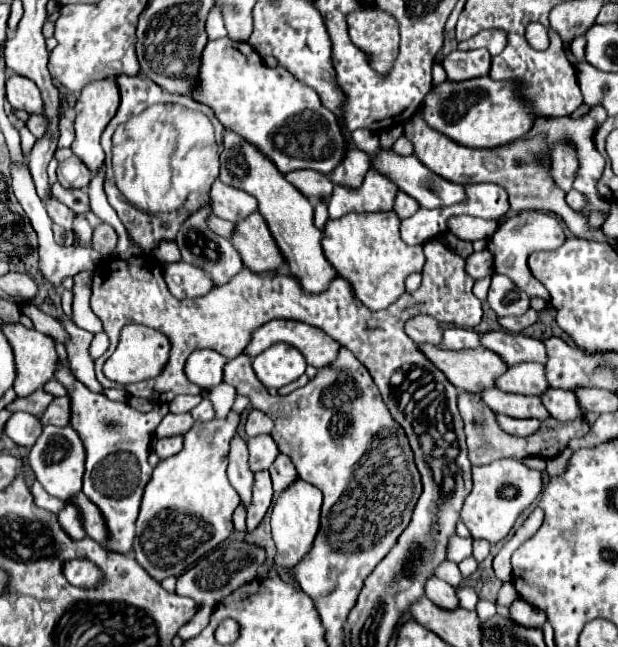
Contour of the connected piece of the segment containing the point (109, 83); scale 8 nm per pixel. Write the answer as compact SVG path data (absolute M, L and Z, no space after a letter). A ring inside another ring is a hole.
M103 79L103 81L93 81L89 83L77 99L75 105L75 141L71 145L71 151L87 165L87 169L95 175L105 159L105 153L99 145L99 137L103 133L103 129L107 127L107 123L113 119L113 115L117 113L119 107L119 89L117 89L117 81L115 79Z

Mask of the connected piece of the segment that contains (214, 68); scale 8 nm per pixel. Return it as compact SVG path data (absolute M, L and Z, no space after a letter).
M229 37L209 41L201 55L199 75L201 75L201 83L199 89L193 93L193 97L209 105L225 129L239 133L243 139L253 143L261 153L265 153L281 173L291 173L297 169L313 169L329 175L345 159L349 145L347 139L343 137L339 119L329 109L323 107L317 91L297 81L283 67L275 67L275 69L265 67L263 59L249 43L231 41Z

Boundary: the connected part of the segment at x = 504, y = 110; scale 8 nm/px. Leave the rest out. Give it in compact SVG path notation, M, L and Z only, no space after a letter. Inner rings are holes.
M477 77L473 81L443 81L435 85L421 103L419 115L429 127L443 131L465 147L497 147L523 137L533 125L533 113L513 93L513 83Z

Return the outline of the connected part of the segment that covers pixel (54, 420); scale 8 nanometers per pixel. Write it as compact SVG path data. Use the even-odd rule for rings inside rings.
M55 397L53 405L49 405L49 409L45 409L45 413L41 415L43 425L65 427L65 425L69 425L69 419L71 419L69 397Z

